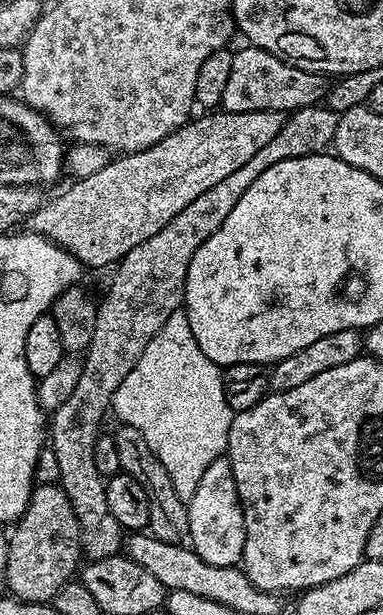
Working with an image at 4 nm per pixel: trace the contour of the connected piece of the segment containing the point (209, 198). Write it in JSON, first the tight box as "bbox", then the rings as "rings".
{"bbox":[48,104,338,561],"rings":[[[321,104],[309,105],[293,110],[285,118],[280,135],[268,143],[261,151],[256,151],[244,167],[232,171],[228,179],[216,183],[204,195],[192,199],[172,223],[160,227],[152,239],[144,239],[140,247],[132,247],[128,255],[117,262],[110,281],[110,290],[106,293],[106,302],[98,305],[96,331],[92,331],[92,343],[81,358],[82,374],[76,388],[58,409],[53,410],[48,421],[48,445],[54,448],[54,465],[58,468],[57,484],[61,485],[64,495],[76,511],[76,519],[82,536],[82,551],[90,561],[99,561],[105,557],[116,557],[124,549],[124,530],[116,523],[116,515],[108,511],[106,481],[96,471],[94,448],[100,436],[98,428],[102,425],[102,416],[111,408],[116,387],[124,383],[124,375],[136,367],[136,359],[144,355],[144,347],[164,327],[168,315],[183,308],[186,300],[186,276],[188,263],[196,255],[196,247],[208,239],[228,219],[228,211],[240,203],[240,195],[268,167],[284,159],[307,157],[313,153],[325,153],[334,144],[338,114]]]}

